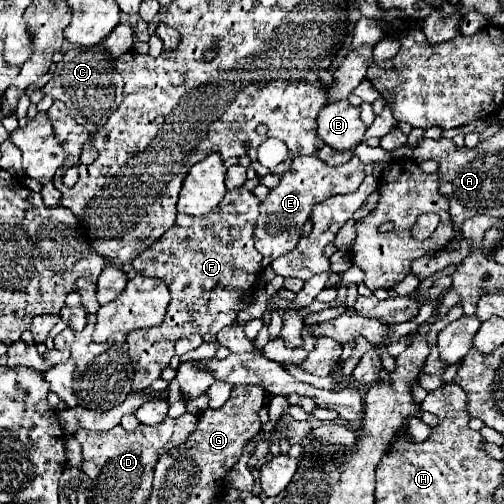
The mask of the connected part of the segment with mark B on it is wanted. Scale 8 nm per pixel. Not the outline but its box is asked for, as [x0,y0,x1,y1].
[317,100,367,150]

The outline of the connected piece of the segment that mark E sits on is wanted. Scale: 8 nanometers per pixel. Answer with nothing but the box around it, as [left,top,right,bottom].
[255,156,363,258]

